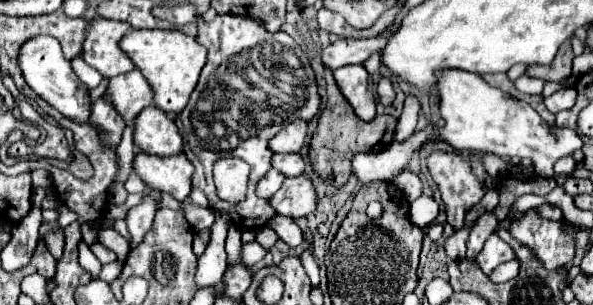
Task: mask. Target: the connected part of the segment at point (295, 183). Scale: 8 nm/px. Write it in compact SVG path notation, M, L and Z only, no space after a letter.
M300 175L286 179L270 203L274 203L278 215L298 219L316 211L316 199L318 195L314 183L306 175Z

